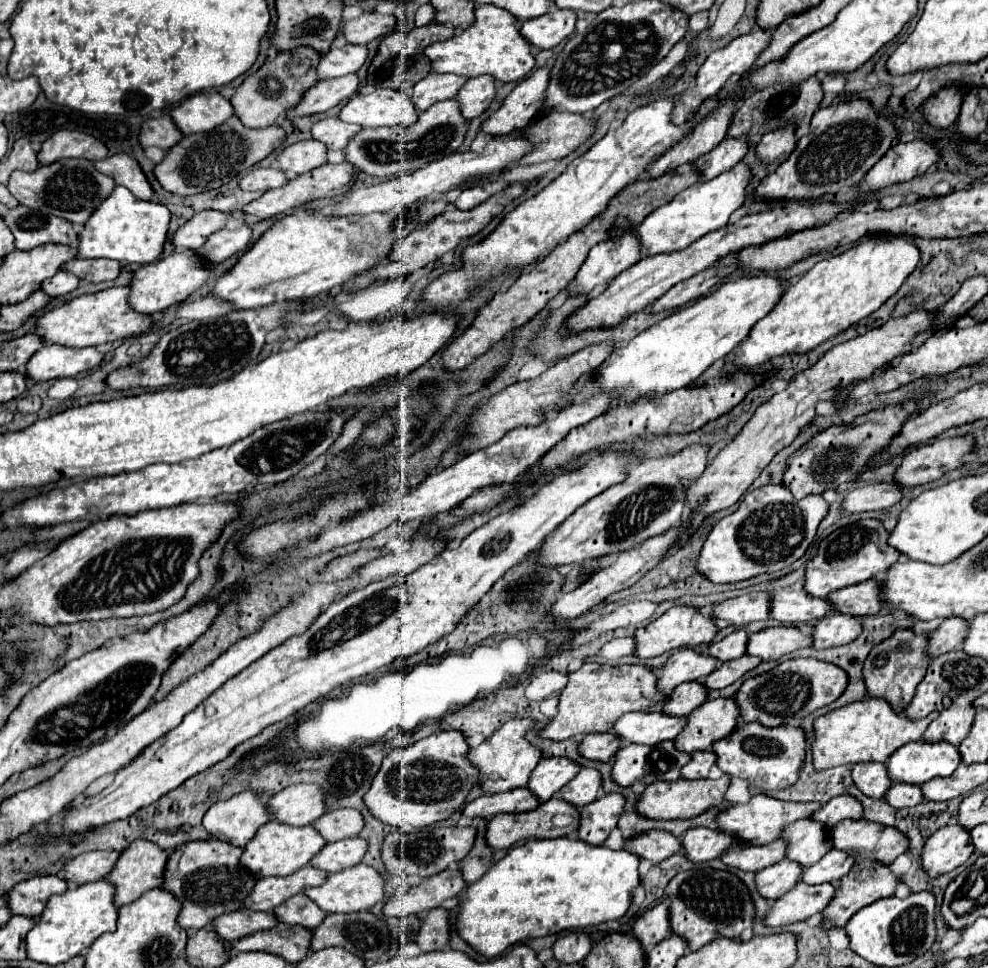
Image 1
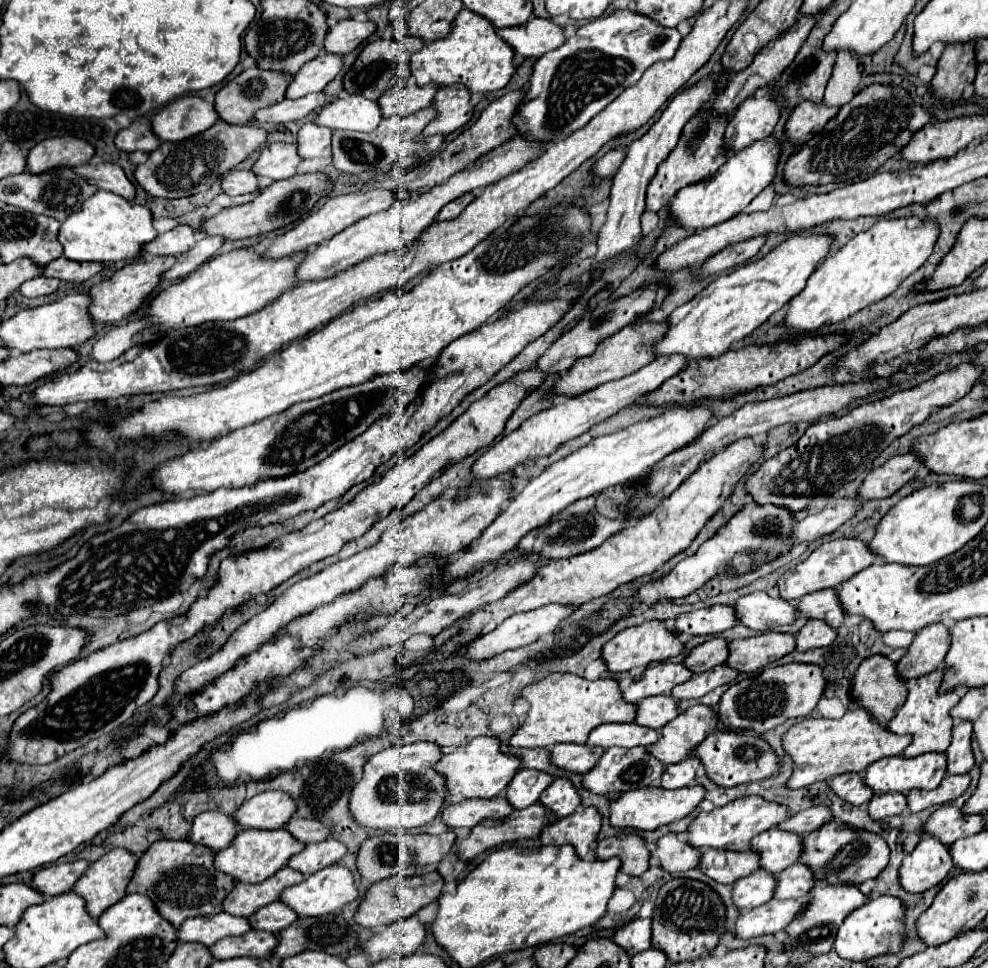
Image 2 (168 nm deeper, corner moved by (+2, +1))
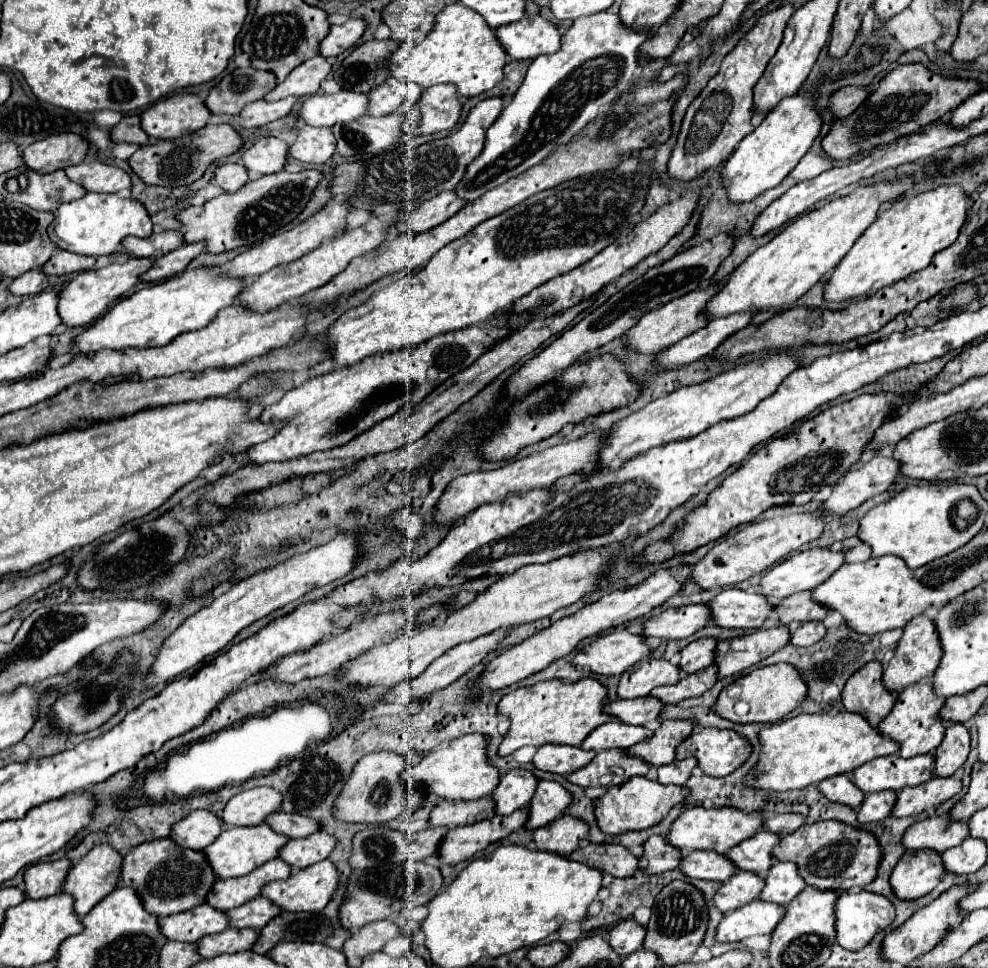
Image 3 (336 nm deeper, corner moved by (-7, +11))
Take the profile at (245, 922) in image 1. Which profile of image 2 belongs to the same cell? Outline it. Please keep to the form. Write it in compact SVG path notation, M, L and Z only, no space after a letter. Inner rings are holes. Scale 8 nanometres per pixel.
M221 912L221 914L213 914L213 916L185 920L177 930L177 938L181 942L199 942L203 946L213 946L221 938L239 936L249 930L251 930L251 926L249 926L247 918L239 918L239 916Z

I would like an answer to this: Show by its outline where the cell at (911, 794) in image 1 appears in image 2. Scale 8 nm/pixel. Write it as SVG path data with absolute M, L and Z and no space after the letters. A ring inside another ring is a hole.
M875 794L869 800L869 816L873 820L897 816L903 814L905 810L907 810L907 800L903 794Z

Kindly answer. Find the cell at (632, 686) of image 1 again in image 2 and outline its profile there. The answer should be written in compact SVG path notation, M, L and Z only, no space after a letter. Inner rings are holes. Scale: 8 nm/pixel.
M549 674L547 678L523 688L521 698L525 698L531 706L523 724L509 740L509 746L513 748L547 748L559 742L585 744L589 732L599 724L633 722L637 710L635 704L623 700L615 680L603 678L589 682L575 674Z

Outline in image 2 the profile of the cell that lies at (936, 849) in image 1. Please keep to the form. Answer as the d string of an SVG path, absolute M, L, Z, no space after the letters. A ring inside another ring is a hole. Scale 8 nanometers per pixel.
M923 838L913 854L903 858L899 868L899 882L901 888L919 894L933 886L937 886L953 868L949 848L937 842L937 838Z

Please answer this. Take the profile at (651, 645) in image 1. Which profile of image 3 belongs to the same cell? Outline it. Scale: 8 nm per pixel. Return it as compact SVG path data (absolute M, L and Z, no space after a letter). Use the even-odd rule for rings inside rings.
M616 628L596 642L580 650L572 662L580 668L588 668L594 674L622 674L638 660L648 658L652 648L646 644L646 636L632 634L626 628Z

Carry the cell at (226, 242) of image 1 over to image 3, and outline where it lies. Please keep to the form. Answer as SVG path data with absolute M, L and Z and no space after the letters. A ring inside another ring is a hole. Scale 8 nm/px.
M196 242L196 244L182 244L182 248L168 252L160 258L154 260L154 266L146 272L146 276L142 276L144 282L160 282L166 278L172 278L174 274L180 274L186 270L186 266L200 254L206 250L204 242Z

